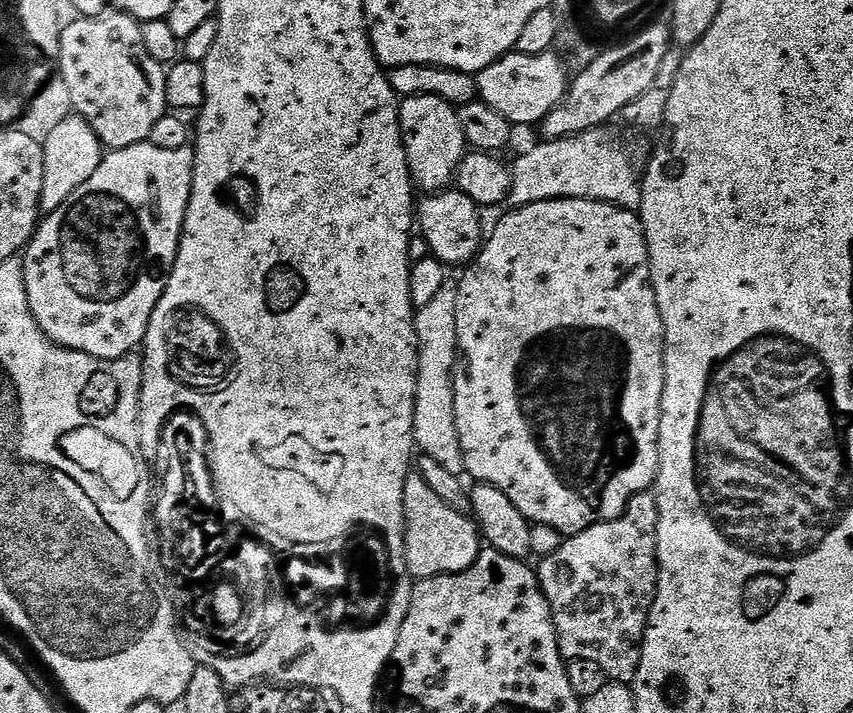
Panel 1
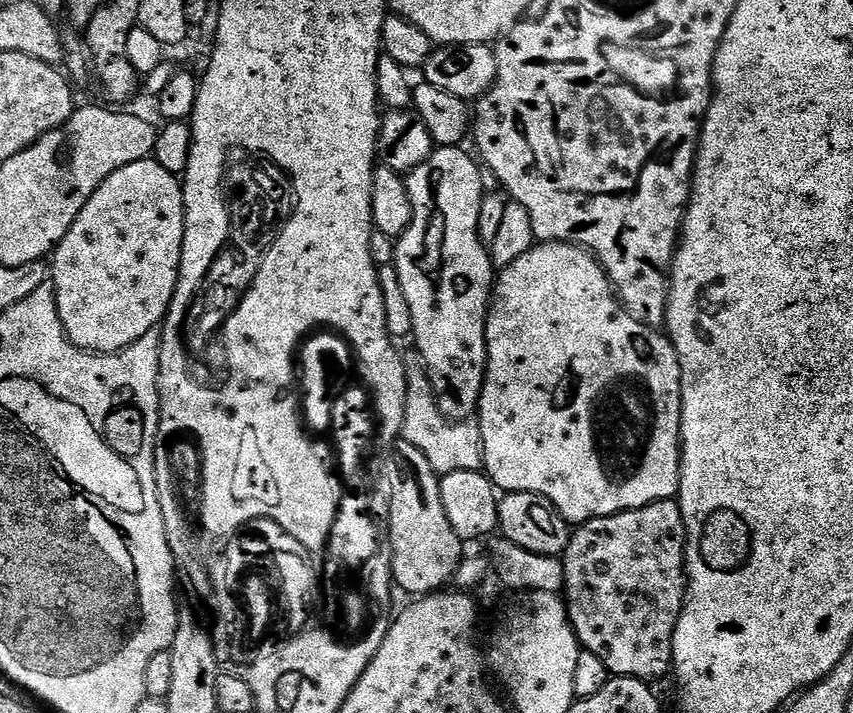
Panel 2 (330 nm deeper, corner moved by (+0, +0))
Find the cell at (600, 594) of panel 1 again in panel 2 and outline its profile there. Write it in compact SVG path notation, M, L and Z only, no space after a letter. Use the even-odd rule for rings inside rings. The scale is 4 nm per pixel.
M675 499L655 500L644 508L631 508L628 512L587 520L569 535L568 548L562 557L562 599L568 608L568 622L581 649L598 654L613 677L629 676L653 682L667 672L669 675L674 630L686 599L684 551L687 541L682 510Z

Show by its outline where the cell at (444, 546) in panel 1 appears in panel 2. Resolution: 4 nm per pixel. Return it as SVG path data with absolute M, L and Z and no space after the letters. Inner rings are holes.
M401 439L398 456L399 452L404 463L404 488L397 487L392 495L386 525L392 543L390 576L396 579L402 591L409 592L409 597L419 598L441 591L447 585L444 583L455 577L460 561L466 555L466 544L458 534L454 534L454 526L450 526L450 518L446 518L446 510L442 510L440 477L430 462L426 462L422 450Z

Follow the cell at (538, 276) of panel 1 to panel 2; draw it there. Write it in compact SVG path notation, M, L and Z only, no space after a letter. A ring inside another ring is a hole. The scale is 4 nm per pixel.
M537 242L533 244L522 258L514 258L510 266L499 269L494 280L492 298L488 306L488 325L486 326L486 346L488 347L488 369L484 375L484 385L480 395L480 407L478 409L478 423L482 434L482 446L484 447L483 471L491 478L501 493L533 492L539 496L545 496L564 516L565 520L579 526L587 520L597 520L599 516L613 516L616 512L628 512L631 508L644 508L655 500L671 500L680 490L680 419L682 418L682 382L680 381L680 359L674 350L672 341L659 329L649 327L648 324L638 322L633 316L627 315L616 295L616 289L608 281L602 265L596 261L595 256L587 248L581 248L578 244L558 244L555 242Z

